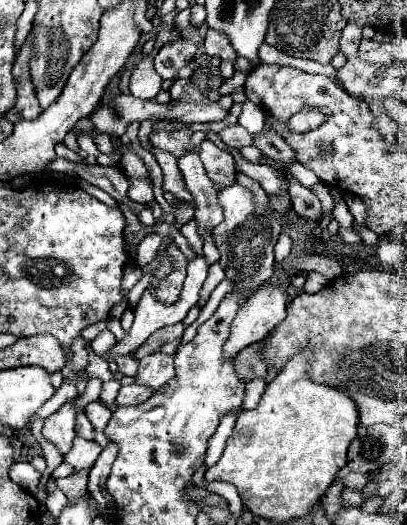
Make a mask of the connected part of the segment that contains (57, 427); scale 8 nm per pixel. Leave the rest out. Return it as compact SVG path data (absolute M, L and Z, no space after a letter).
M68 402L56 414L52 414L44 420L42 436L48 442L52 442L60 450L62 456L72 448L72 442L76 438L76 432L74 432L76 414L78 414L78 410L72 406L72 402Z

